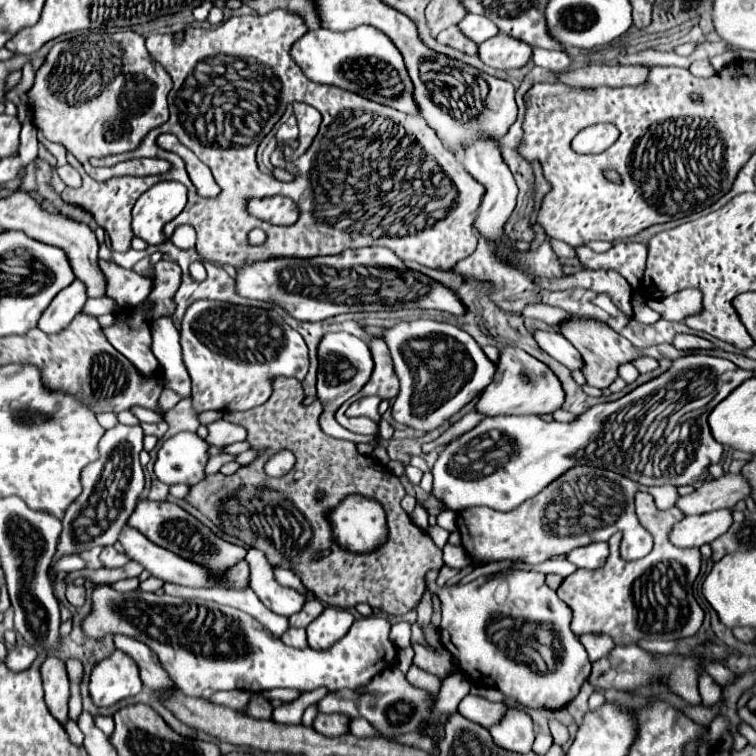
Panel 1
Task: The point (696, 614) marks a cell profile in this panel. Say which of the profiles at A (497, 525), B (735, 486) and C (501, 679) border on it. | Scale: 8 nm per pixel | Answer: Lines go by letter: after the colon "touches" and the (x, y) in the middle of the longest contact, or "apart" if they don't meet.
A: touches (640, 525)
B: touches (680, 510)
C: touches (569, 608)

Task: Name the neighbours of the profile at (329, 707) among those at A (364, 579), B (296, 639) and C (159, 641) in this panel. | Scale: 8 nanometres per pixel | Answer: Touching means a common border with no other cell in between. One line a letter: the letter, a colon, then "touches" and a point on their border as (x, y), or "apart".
A: apart
B: apart
C: touches (362, 686)

